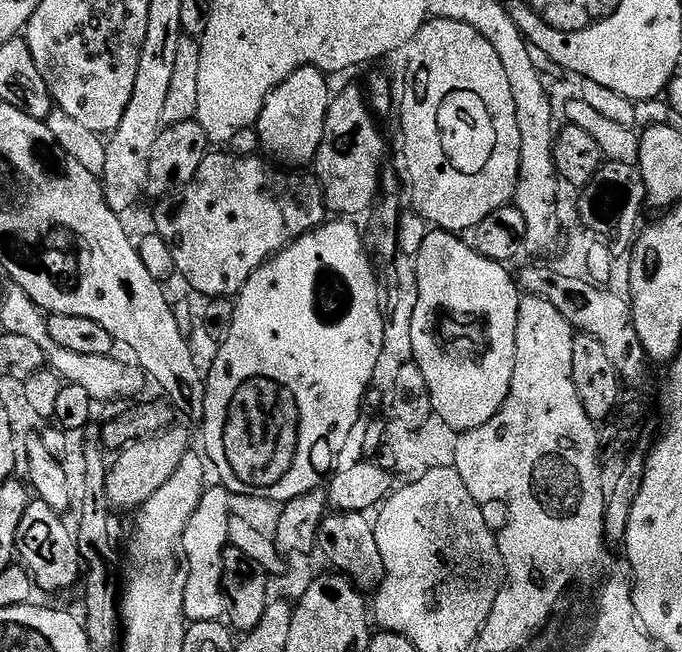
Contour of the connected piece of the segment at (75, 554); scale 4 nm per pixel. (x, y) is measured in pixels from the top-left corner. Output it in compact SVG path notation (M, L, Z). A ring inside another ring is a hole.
M33 499L16 531L16 551L23 567L34 577L37 589L44 592L64 592L67 588L77 587L82 576L81 558L77 537L73 529L63 524L61 515L56 513L46 502Z

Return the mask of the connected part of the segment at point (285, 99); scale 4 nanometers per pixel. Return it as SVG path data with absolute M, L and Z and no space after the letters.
M299 68L297 72L290 74L290 78L286 78L286 82L268 93L254 127L260 136L261 149L265 153L268 151L269 157L277 156L292 164L315 161L330 103L328 80L329 77L316 68Z

